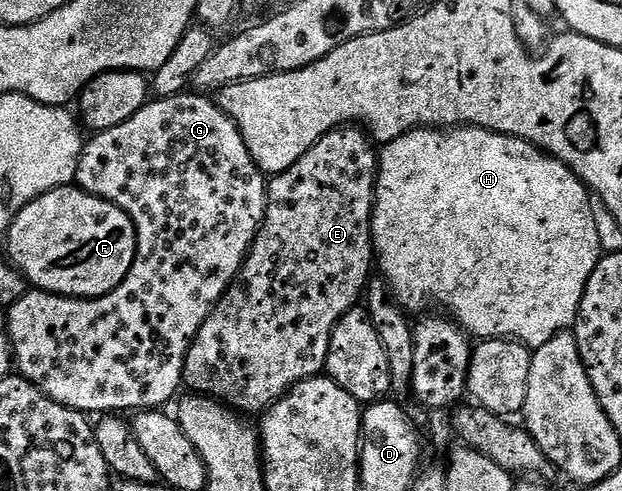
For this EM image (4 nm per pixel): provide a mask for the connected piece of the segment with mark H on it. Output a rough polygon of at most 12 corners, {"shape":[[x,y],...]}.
{"shape":[[477,127],[385,142],[399,305],[533,351],[604,254],[563,161]]}

